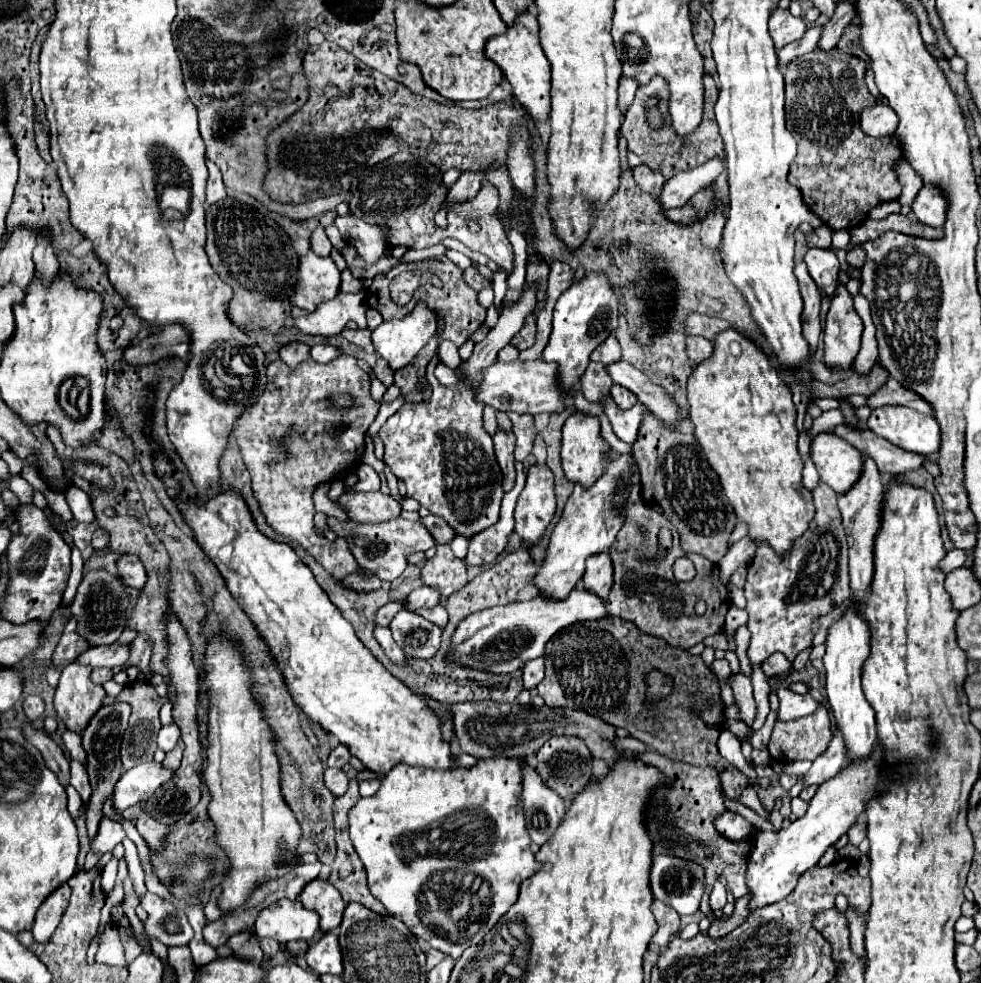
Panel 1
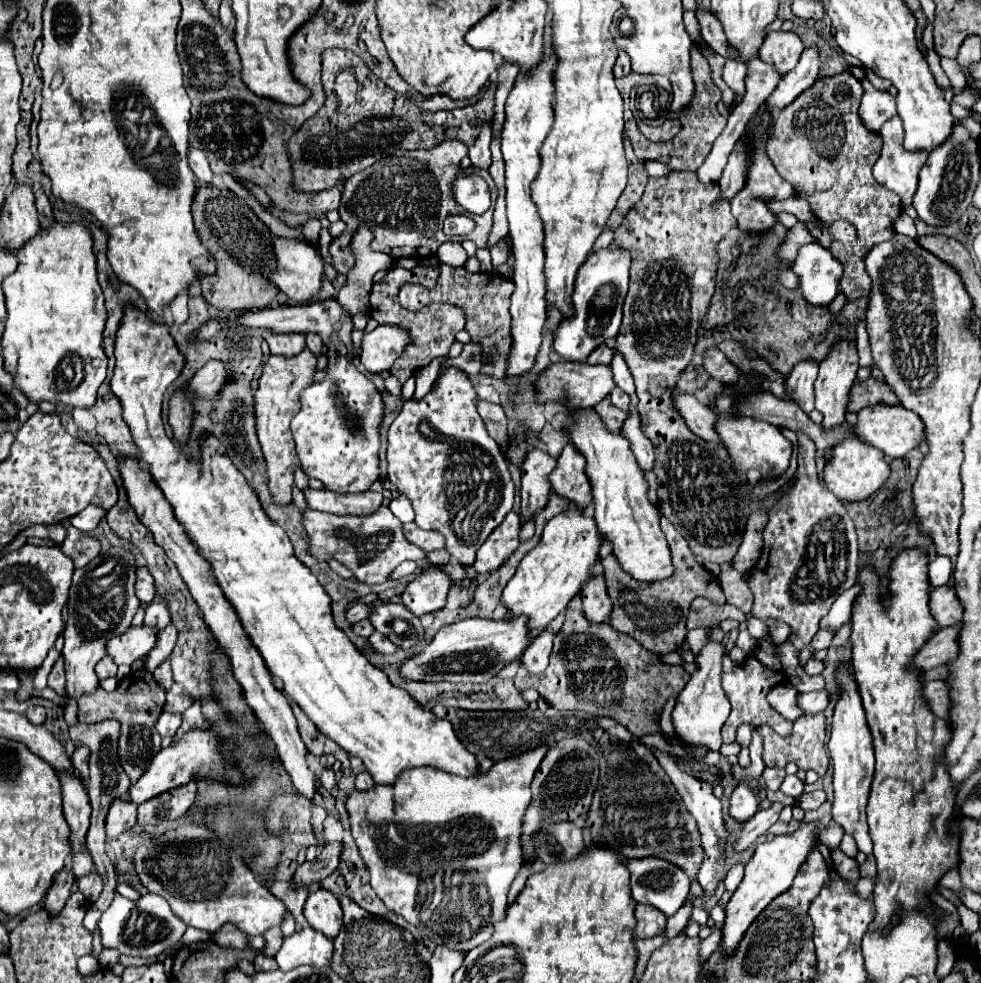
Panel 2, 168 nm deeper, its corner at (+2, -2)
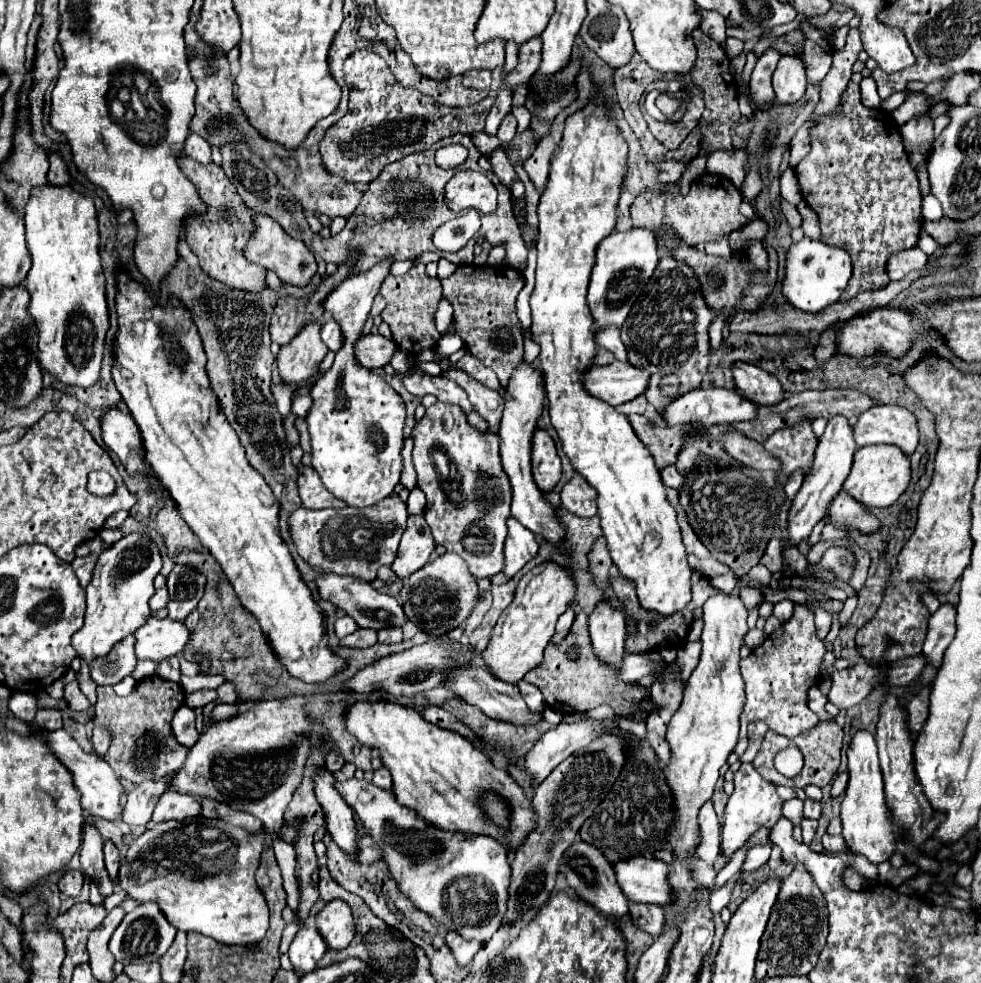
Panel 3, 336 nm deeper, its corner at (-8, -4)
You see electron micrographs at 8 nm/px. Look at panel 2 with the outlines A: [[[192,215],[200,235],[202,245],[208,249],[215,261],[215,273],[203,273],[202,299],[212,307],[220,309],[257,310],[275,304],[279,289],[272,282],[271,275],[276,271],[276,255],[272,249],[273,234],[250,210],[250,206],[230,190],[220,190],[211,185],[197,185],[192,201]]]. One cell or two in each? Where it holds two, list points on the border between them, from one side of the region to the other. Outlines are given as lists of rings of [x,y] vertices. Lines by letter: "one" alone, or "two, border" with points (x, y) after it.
A: one

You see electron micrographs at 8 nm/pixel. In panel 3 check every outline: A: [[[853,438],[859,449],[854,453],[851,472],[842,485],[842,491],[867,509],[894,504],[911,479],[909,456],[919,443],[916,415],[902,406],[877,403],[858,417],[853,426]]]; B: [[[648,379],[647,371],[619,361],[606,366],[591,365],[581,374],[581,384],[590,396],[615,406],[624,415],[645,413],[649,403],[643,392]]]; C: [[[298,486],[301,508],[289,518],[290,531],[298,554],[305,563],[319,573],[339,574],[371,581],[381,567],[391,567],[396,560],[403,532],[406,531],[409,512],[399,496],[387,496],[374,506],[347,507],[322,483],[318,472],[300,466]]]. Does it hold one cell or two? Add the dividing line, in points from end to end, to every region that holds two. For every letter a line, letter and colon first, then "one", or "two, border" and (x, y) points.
A: two, border (859, 448), (864, 445), (877, 443), (892, 444), (908, 457)
B: two, border (642, 395), (637, 395), (615, 406)
C: two, border (302, 506), (312, 509), (346, 507)

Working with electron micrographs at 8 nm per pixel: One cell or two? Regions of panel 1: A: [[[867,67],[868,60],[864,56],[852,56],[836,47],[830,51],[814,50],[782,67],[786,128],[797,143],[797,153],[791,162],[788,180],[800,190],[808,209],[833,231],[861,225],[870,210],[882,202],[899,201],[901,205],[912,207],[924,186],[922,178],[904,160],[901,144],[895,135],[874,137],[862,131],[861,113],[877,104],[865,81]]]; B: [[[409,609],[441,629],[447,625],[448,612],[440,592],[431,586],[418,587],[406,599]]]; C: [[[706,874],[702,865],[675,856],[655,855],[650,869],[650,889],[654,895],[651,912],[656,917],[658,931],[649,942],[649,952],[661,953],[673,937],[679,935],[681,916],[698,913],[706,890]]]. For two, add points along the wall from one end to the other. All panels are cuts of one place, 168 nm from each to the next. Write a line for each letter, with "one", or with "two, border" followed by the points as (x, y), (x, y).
A: two, border (904, 160), (895, 169), (897, 181), (901, 186), (897, 200)
B: two, border (442, 602), (432, 607), (421, 607), (414, 610)
C: two, border (655, 899), (660, 899), (669, 905), (680, 916)

